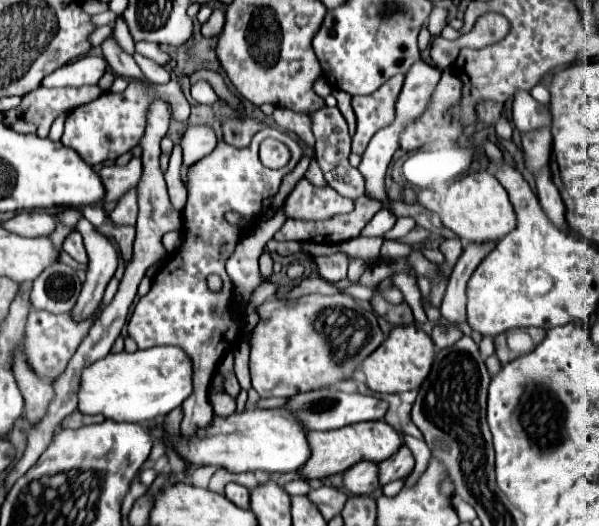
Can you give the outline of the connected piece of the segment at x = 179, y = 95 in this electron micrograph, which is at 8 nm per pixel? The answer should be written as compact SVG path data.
M172 79L170 83L159 85L150 82L144 85L140 81L130 81L124 93L102 93L92 103L86 103L78 109L74 109L66 117L66 129L62 135L62 143L66 147L72 147L88 165L98 165L102 161L116 161L120 155L128 153L132 147L138 145L144 127L146 127L146 111L148 103L154 99L162 99L170 105L174 105L176 119L186 121L190 115L190 105L180 89L180 83Z

